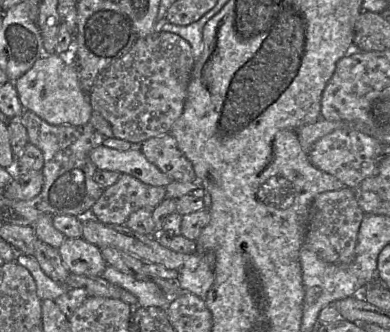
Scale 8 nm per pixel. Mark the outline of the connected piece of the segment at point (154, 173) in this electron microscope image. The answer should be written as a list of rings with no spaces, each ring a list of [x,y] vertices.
[[[100,145],[91,150],[90,159],[98,170],[129,174],[148,185],[165,187],[173,181],[148,161],[139,148],[118,151]]]

